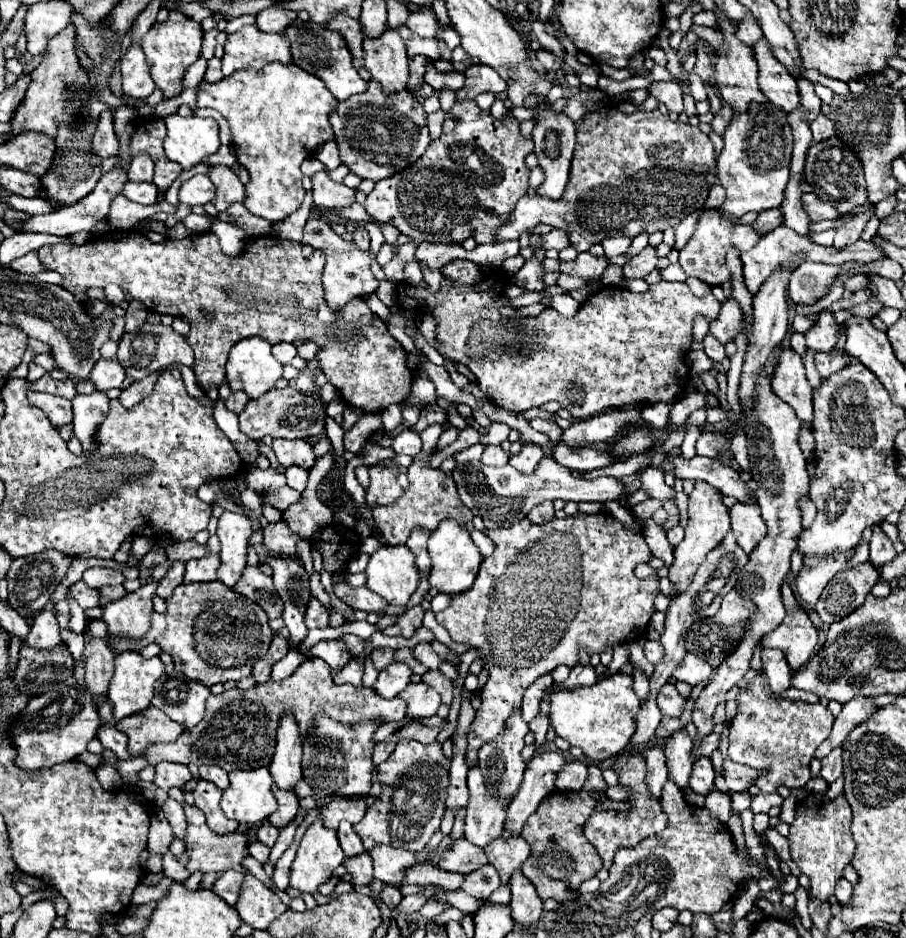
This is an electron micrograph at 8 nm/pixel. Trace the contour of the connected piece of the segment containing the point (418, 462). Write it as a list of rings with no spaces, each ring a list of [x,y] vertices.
[[[427,451],[419,453],[415,457],[415,463],[407,471],[409,471],[409,487],[405,489],[405,495],[399,497],[399,501],[395,501],[391,505],[373,507],[375,525],[388,545],[405,545],[405,541],[413,529],[435,531],[443,519],[457,519],[457,523],[463,527],[469,521],[473,521],[473,513],[461,503],[461,499],[457,495],[455,481],[451,477],[447,477],[441,469],[427,467]]]

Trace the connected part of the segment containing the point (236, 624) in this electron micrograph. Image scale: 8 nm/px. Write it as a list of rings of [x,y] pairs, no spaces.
[[[221,581],[179,585],[167,599],[165,619],[167,629],[155,639],[155,643],[173,657],[175,671],[183,673],[187,679],[201,681],[207,687],[249,677],[251,665],[267,655],[273,639],[263,609]]]

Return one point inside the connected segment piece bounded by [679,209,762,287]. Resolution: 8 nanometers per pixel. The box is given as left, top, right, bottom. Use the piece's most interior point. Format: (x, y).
(703, 257)

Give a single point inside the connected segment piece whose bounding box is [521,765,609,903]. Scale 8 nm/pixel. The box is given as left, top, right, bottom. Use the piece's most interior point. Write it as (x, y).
(561, 858)

